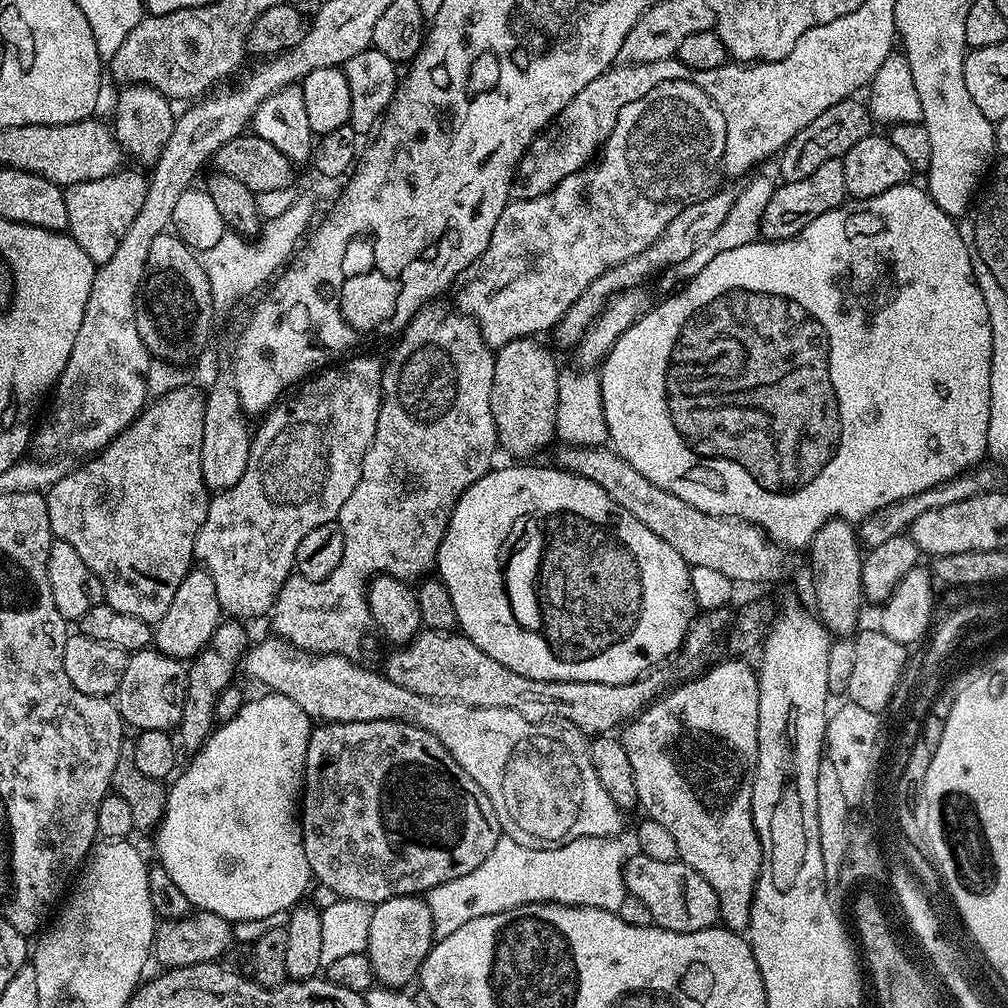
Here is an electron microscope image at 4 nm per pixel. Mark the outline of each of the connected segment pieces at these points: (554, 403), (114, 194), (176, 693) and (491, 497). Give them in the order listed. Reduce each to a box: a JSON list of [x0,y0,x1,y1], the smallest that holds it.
[[490,338,561,458],[64,170,149,266],[114,647,187,732],[435,462,698,684]]

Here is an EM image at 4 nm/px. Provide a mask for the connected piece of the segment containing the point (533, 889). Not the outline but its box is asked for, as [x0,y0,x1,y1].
[426,835,626,937]

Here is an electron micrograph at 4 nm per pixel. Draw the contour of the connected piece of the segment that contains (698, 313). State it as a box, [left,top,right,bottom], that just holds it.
[599,183,992,550]

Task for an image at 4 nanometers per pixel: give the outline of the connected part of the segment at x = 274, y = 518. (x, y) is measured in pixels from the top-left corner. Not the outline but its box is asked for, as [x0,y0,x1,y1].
[194,355,382,618]

